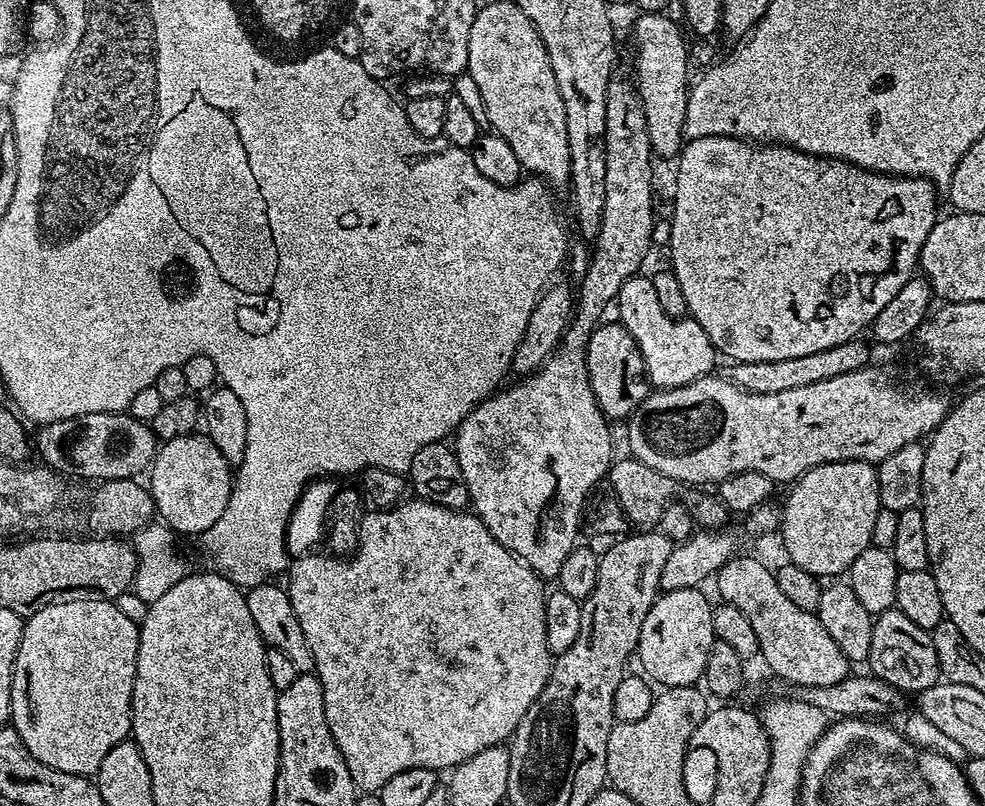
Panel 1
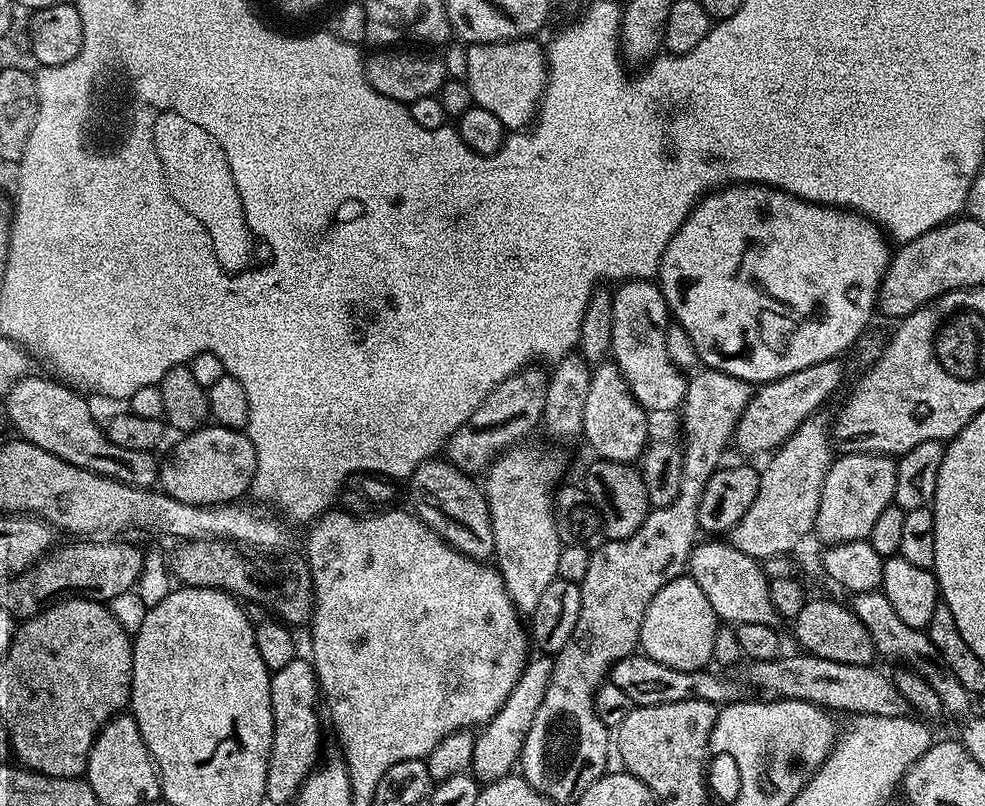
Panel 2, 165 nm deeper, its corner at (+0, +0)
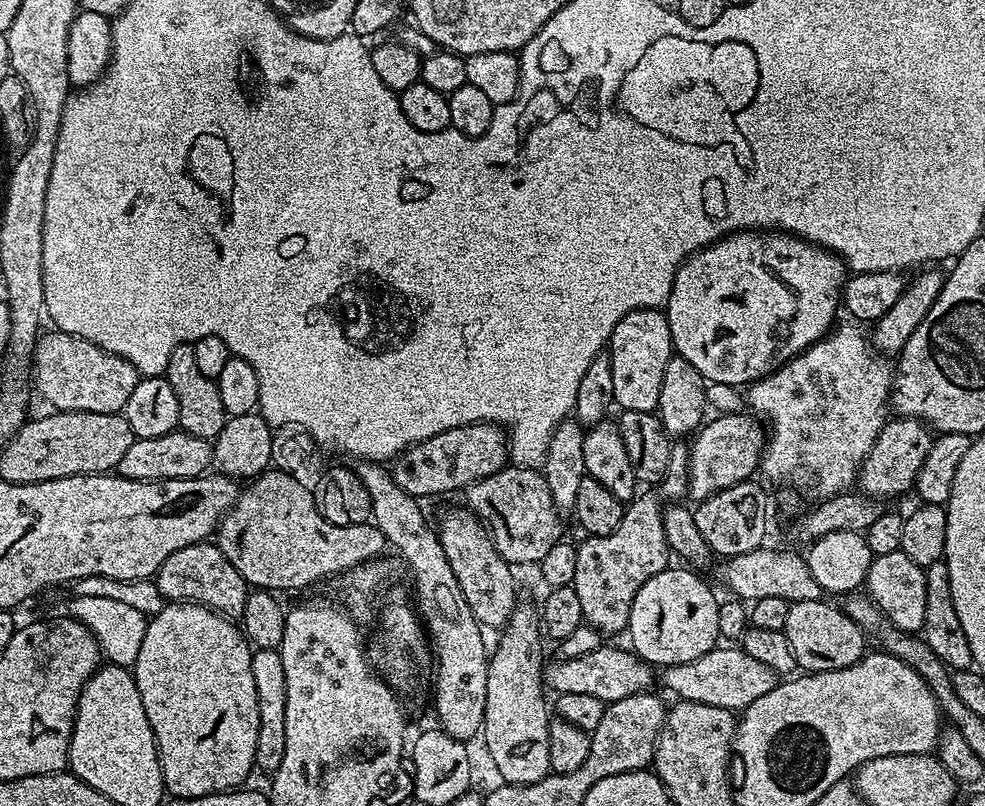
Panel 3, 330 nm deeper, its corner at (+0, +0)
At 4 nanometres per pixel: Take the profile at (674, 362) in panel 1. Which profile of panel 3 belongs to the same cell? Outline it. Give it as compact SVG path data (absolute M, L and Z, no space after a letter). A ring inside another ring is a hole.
M639 308L626 314L612 331L610 355L615 403L626 411L655 413L658 394L662 394L662 374L666 374L666 362L674 355L667 315L659 308Z

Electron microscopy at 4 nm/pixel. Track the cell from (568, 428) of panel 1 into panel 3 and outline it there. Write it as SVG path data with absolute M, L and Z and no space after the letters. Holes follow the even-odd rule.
M517 603L499 636L500 645L497 646L496 653L491 653L488 662L482 741L484 740L484 748L503 783L533 784L552 772L548 729L550 700L544 697L545 641L542 639L542 621L537 605Z

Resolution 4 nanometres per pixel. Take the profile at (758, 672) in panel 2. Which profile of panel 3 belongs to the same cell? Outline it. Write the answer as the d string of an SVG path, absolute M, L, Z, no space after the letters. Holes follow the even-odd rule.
M717 646L706 654L690 662L670 664L663 669L662 684L669 688L680 700L702 702L706 706L722 706L733 710L743 710L750 702L758 702L762 694L770 694L778 682L777 674L770 666L757 662L739 646Z

